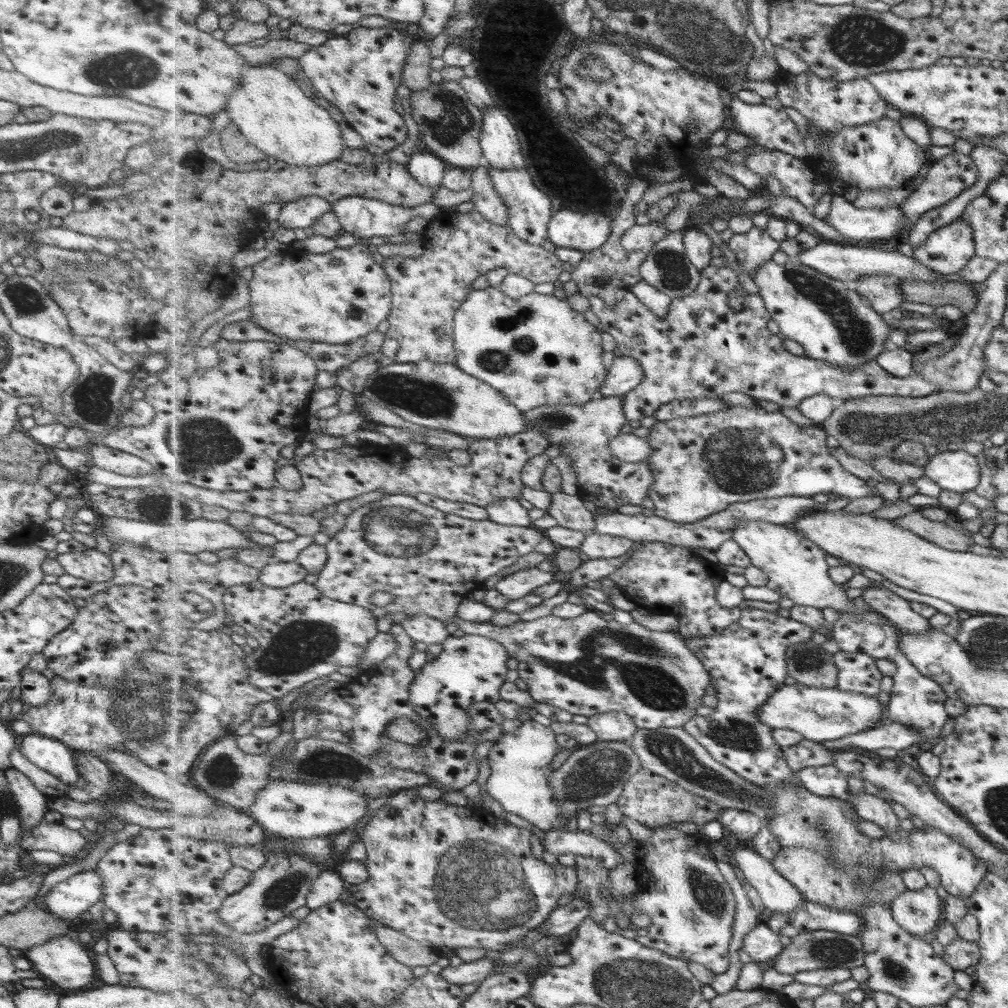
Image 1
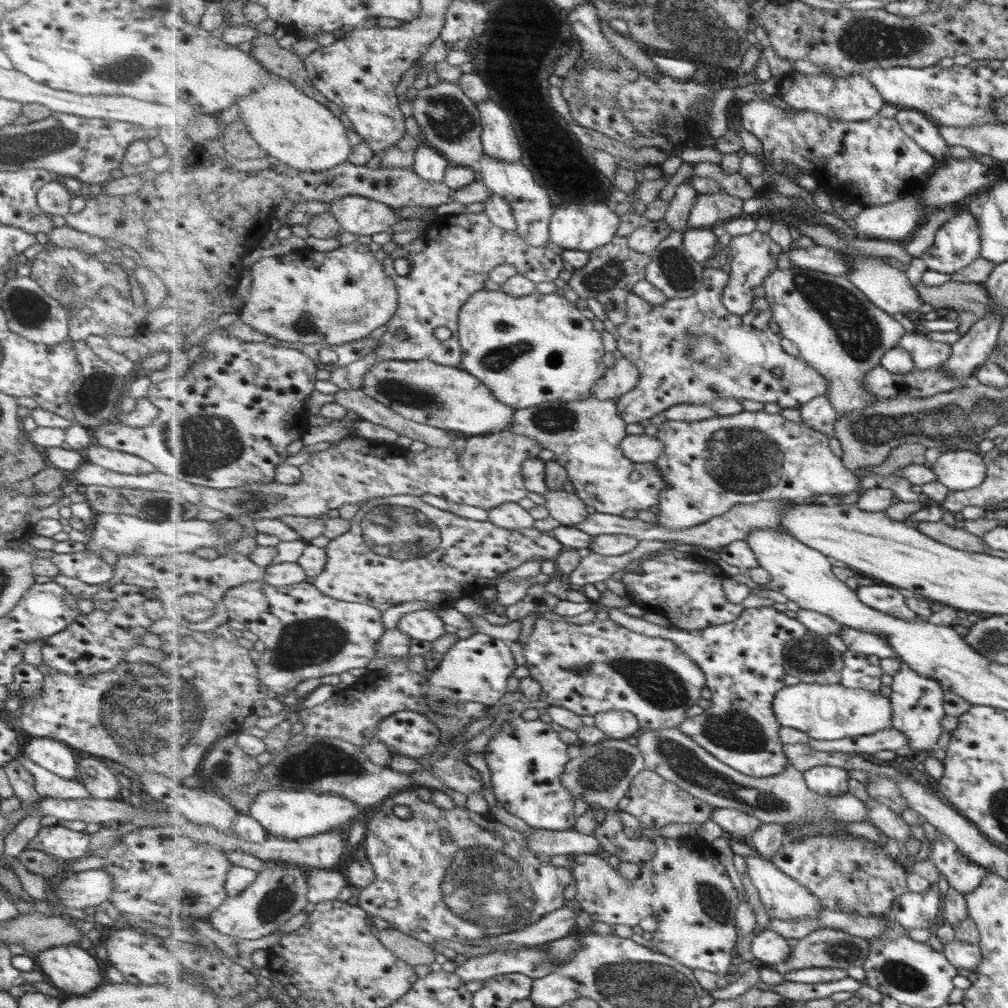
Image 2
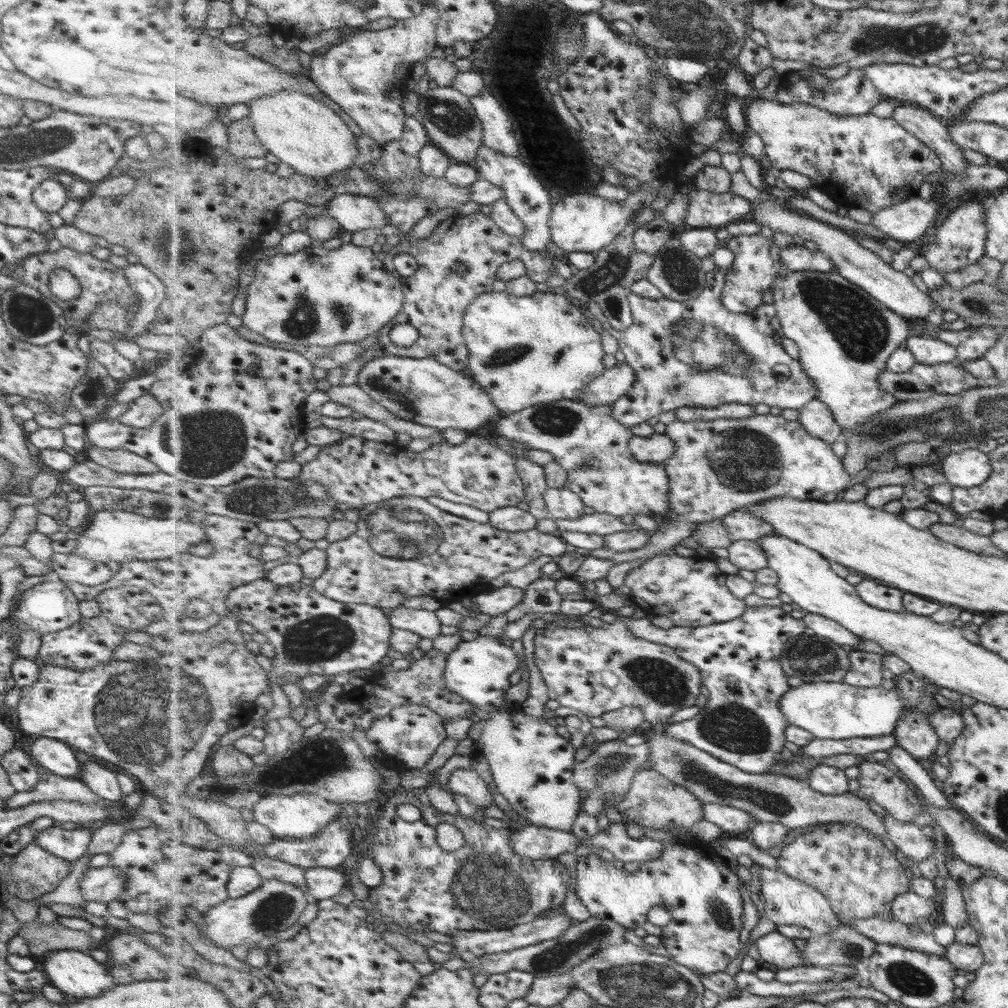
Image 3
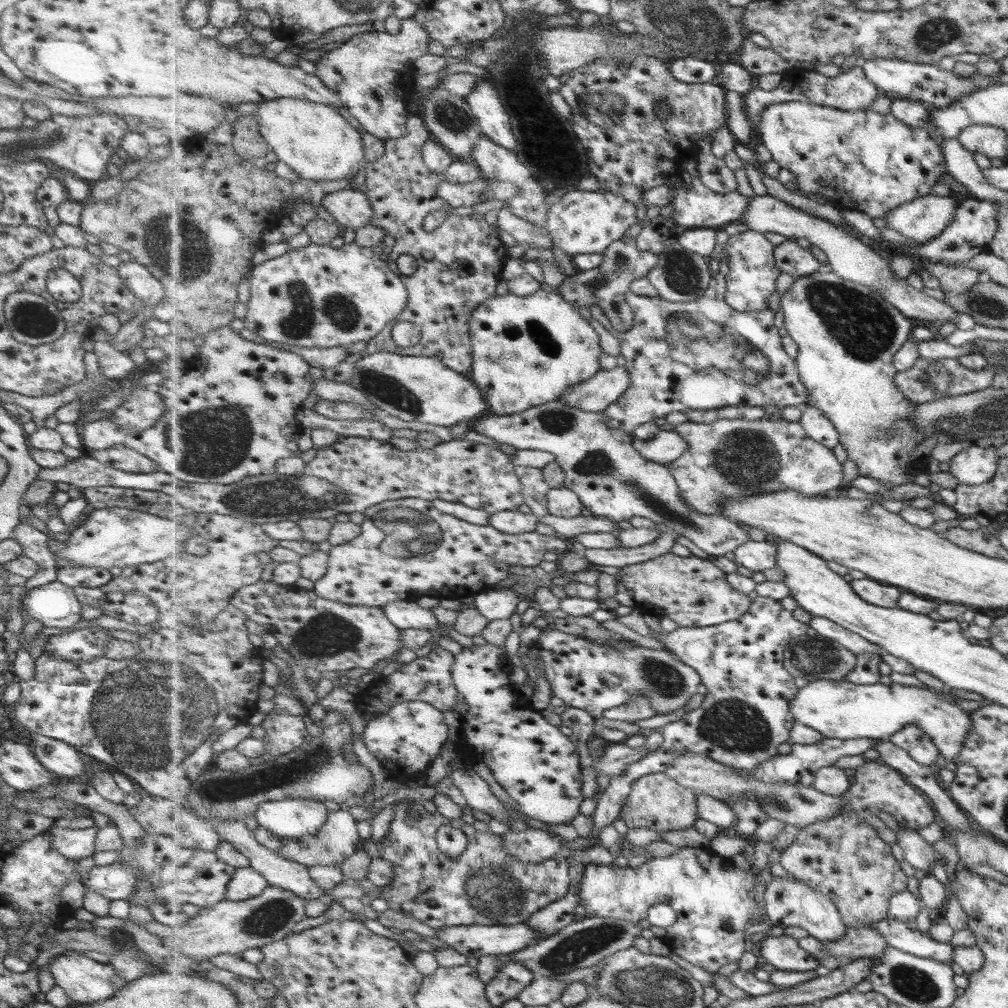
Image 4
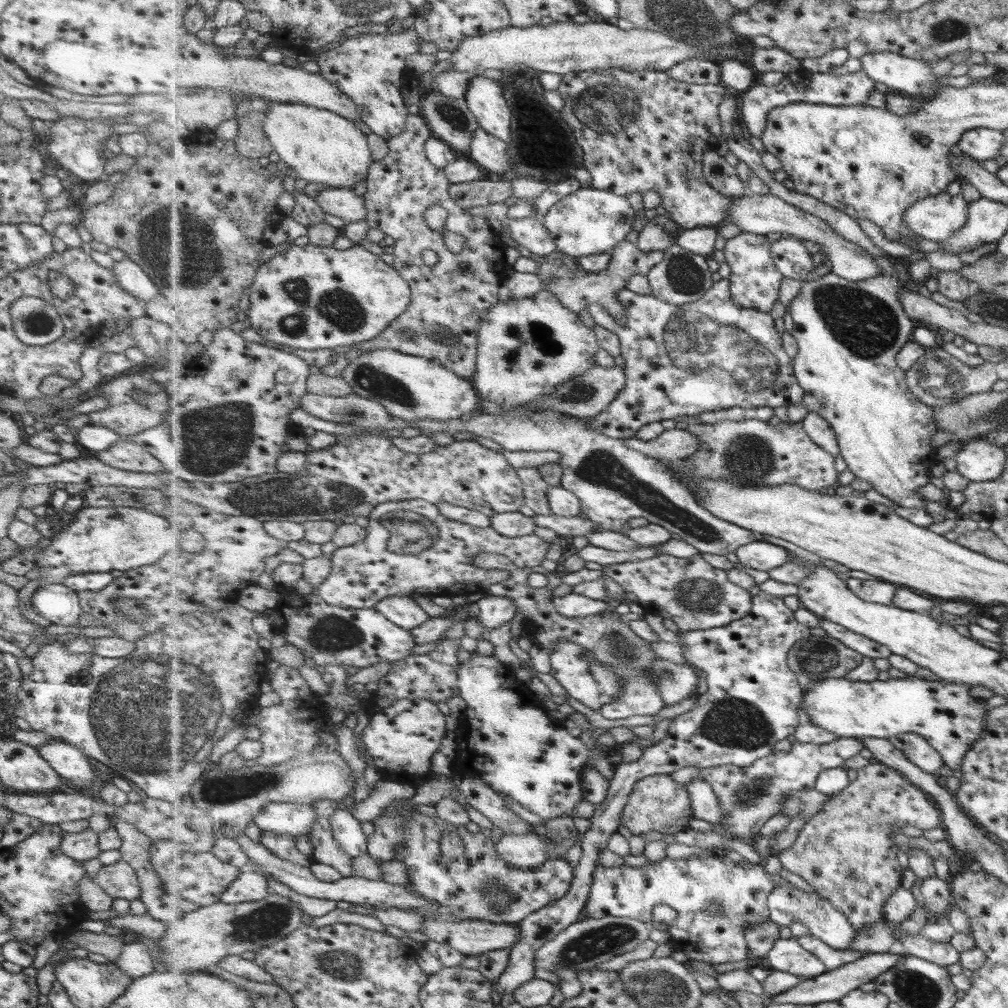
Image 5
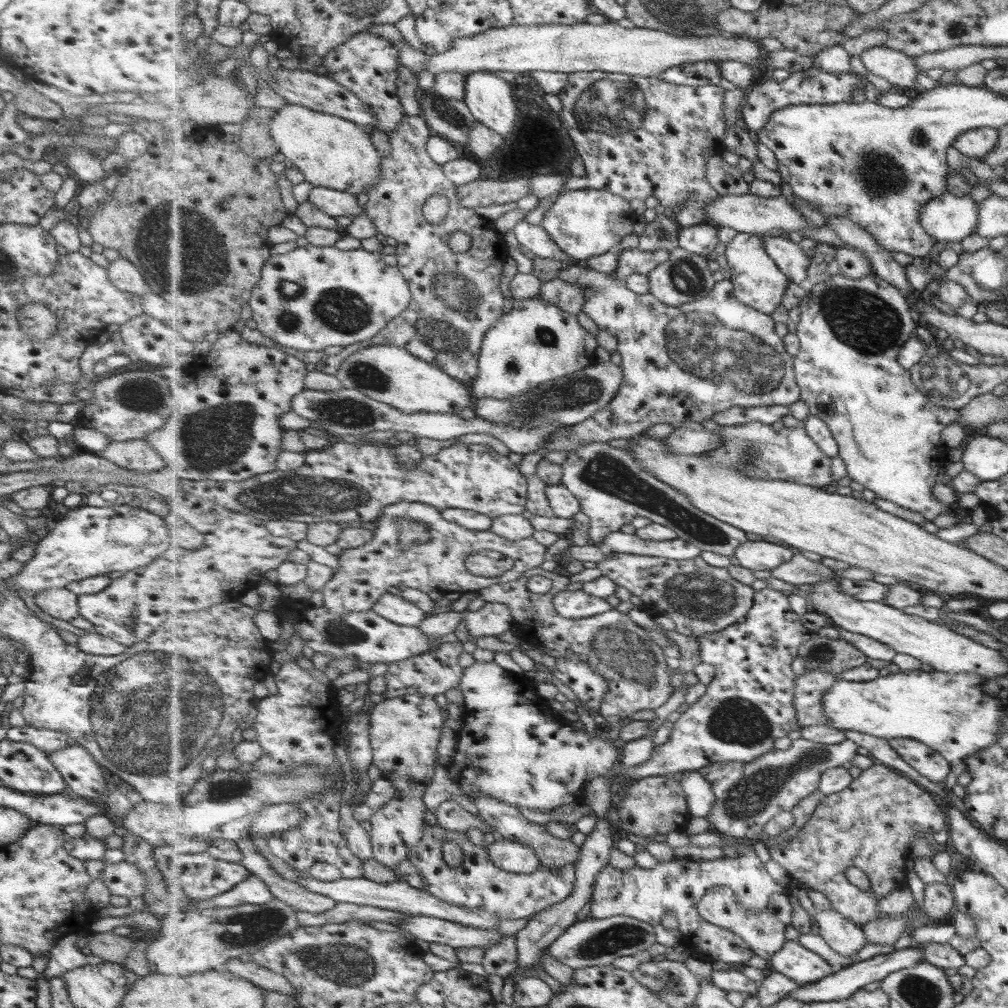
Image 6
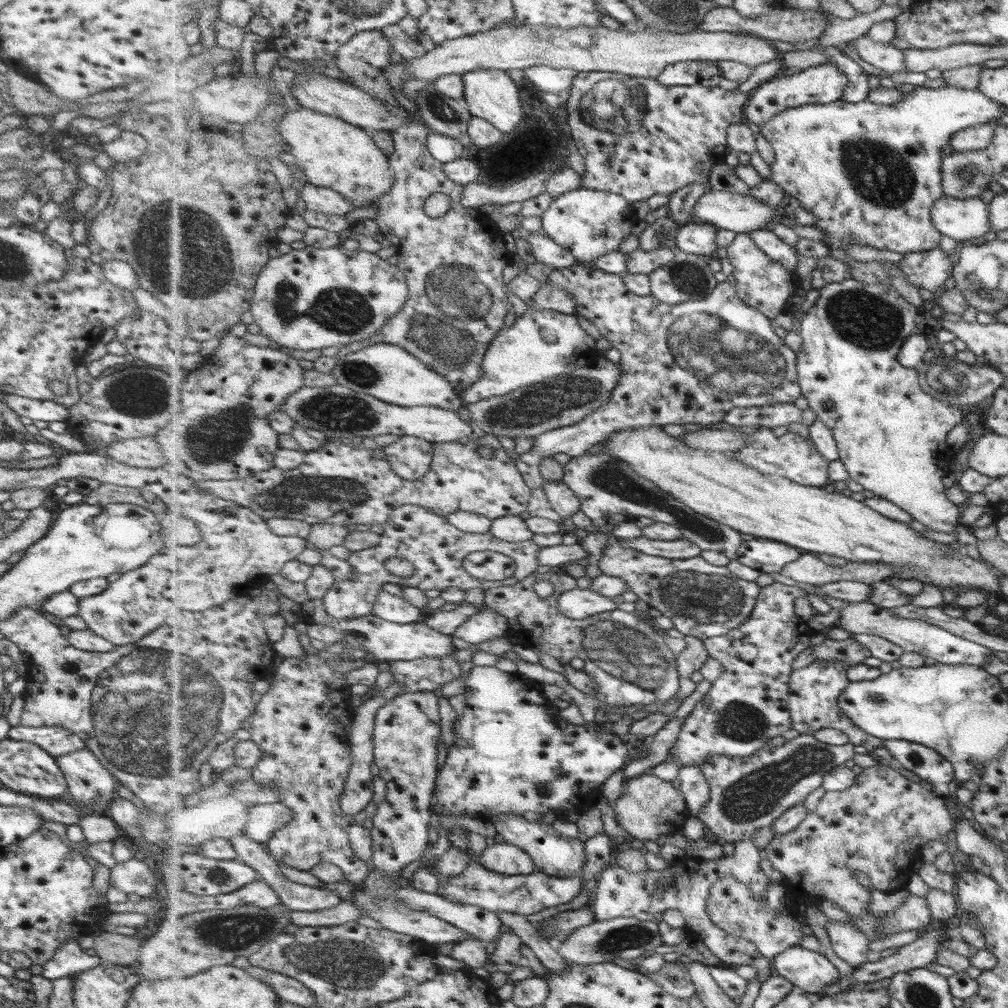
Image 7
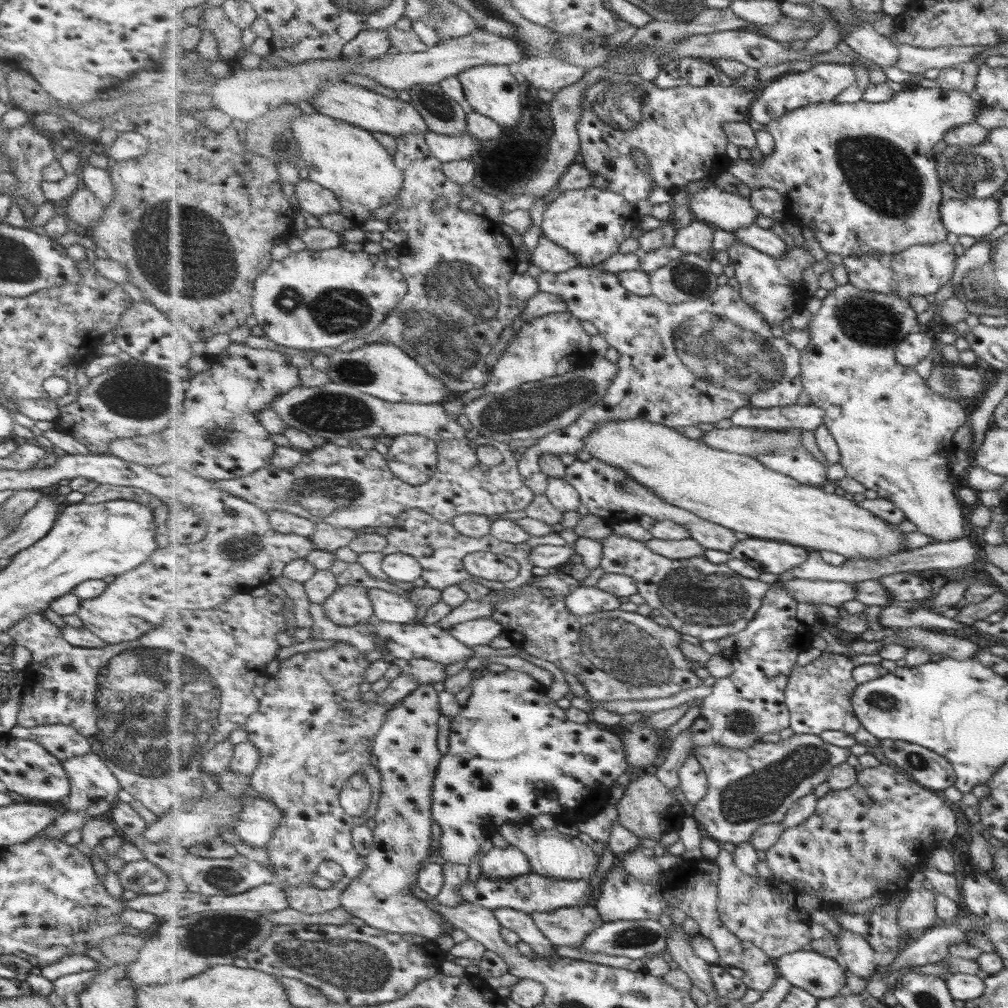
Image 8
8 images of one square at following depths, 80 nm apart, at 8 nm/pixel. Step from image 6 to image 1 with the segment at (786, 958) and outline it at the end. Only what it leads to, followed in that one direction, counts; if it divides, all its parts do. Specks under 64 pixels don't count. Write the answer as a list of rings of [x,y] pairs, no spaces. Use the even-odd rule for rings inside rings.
[[[767,924],[757,925],[745,938],[742,950],[753,961],[770,966],[786,947],[781,944],[778,934]]]

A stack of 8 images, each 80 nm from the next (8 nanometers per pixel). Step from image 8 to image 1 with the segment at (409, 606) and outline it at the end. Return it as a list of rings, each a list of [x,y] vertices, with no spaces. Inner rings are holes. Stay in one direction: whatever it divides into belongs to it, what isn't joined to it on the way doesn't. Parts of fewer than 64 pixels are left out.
[[[416,614],[404,618],[399,624],[399,626],[404,627],[413,641],[423,642],[426,645],[441,644],[449,638],[450,634],[445,625],[442,620],[428,614]]]

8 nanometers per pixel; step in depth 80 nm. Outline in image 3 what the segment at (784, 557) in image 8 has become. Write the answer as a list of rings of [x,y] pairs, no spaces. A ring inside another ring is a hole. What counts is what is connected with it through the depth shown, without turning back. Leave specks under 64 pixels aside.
[[[736,540],[727,552],[727,560],[744,574],[753,576],[756,571],[769,567],[767,554],[759,541]]]

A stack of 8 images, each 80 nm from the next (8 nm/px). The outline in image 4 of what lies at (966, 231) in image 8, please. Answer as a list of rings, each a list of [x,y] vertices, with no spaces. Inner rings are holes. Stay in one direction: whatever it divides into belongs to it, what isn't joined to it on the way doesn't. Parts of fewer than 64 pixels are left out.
[[[921,195],[892,210],[885,221],[888,228],[893,228],[907,238],[929,244],[953,222],[960,201],[956,195]]]

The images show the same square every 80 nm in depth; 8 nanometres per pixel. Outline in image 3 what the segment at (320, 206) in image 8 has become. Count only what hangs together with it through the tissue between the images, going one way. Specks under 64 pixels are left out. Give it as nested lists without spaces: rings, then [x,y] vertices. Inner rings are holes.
[[[345,193],[334,196],[326,205],[327,212],[337,219],[343,231],[357,232],[367,228],[383,228],[388,216],[377,198]]]

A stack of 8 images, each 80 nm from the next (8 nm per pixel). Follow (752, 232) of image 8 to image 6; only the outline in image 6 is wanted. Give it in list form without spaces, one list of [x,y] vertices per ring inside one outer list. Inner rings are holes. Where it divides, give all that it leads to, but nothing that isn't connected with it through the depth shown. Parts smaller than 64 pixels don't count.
[[[763,235],[769,256],[777,263],[781,271],[791,283],[806,286],[807,270],[811,264],[811,257],[805,256],[801,246],[791,235],[772,237]]]

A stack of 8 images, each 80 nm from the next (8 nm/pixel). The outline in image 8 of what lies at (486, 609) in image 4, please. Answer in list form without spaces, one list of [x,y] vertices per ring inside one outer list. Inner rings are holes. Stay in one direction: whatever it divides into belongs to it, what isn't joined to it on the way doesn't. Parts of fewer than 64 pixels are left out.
[[[491,616],[477,618],[450,628],[450,633],[469,646],[489,645],[490,642],[503,633],[502,625]]]

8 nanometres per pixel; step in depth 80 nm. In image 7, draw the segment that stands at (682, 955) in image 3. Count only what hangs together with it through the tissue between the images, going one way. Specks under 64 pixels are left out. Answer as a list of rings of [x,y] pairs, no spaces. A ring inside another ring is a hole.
[[[751,839],[746,841],[739,841],[735,844],[735,853],[731,856],[723,856],[723,858],[715,860],[707,860],[696,858],[689,854],[684,856],[681,860],[669,865],[666,869],[661,871],[653,871],[652,869],[644,870],[643,872],[631,872],[625,870],[622,866],[617,864],[609,864],[605,870],[599,874],[598,880],[595,884],[595,901],[594,901],[594,914],[596,920],[609,920],[617,917],[635,917],[642,921],[655,921],[661,922],[663,920],[663,914],[665,910],[669,908],[676,908],[681,912],[683,918],[685,918],[685,924],[687,926],[686,937],[691,941],[702,942],[706,948],[708,948],[713,955],[719,958],[720,962],[726,965],[737,966],[753,966],[753,962],[757,958],[761,958],[762,954],[759,952],[757,945],[745,938],[739,938],[725,932],[722,928],[719,928],[714,920],[708,913],[708,901],[710,891],[712,887],[725,875],[733,875],[737,882],[747,886],[753,894],[753,898],[758,899],[762,894],[767,896],[769,888],[771,888],[772,882],[767,878],[767,874],[761,870],[761,854],[759,854],[759,848],[753,844]]]

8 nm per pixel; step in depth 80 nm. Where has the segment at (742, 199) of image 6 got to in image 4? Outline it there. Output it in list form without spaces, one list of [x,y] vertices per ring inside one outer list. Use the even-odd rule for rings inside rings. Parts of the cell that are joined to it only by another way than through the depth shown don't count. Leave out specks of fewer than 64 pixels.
[[[769,194],[751,197],[748,212],[744,214],[741,221],[755,232],[771,231],[785,237],[807,239],[826,254],[830,263],[829,270],[840,275],[841,278],[875,289],[877,294],[881,294],[881,298],[891,302],[893,306],[901,310],[901,314],[909,319],[925,320],[931,324],[933,321],[941,321],[941,323],[953,321],[955,324],[958,322],[957,310],[953,310],[945,302],[939,302],[937,298],[927,296],[923,290],[913,288],[907,280],[897,279],[892,261],[881,258],[877,252],[867,244],[863,244],[853,233],[835,226],[832,222],[813,216]]]

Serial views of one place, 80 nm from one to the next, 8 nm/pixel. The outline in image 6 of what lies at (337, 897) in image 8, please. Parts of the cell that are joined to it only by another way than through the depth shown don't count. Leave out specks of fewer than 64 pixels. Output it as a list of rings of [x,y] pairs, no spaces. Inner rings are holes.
[[[267,860],[267,870],[250,871],[268,884],[268,888],[272,891],[274,897],[288,903],[289,906],[297,911],[321,914],[335,909],[338,904],[331,898],[323,896],[323,894],[309,892],[305,886],[297,884],[297,881],[286,880],[271,868],[269,860]]]

